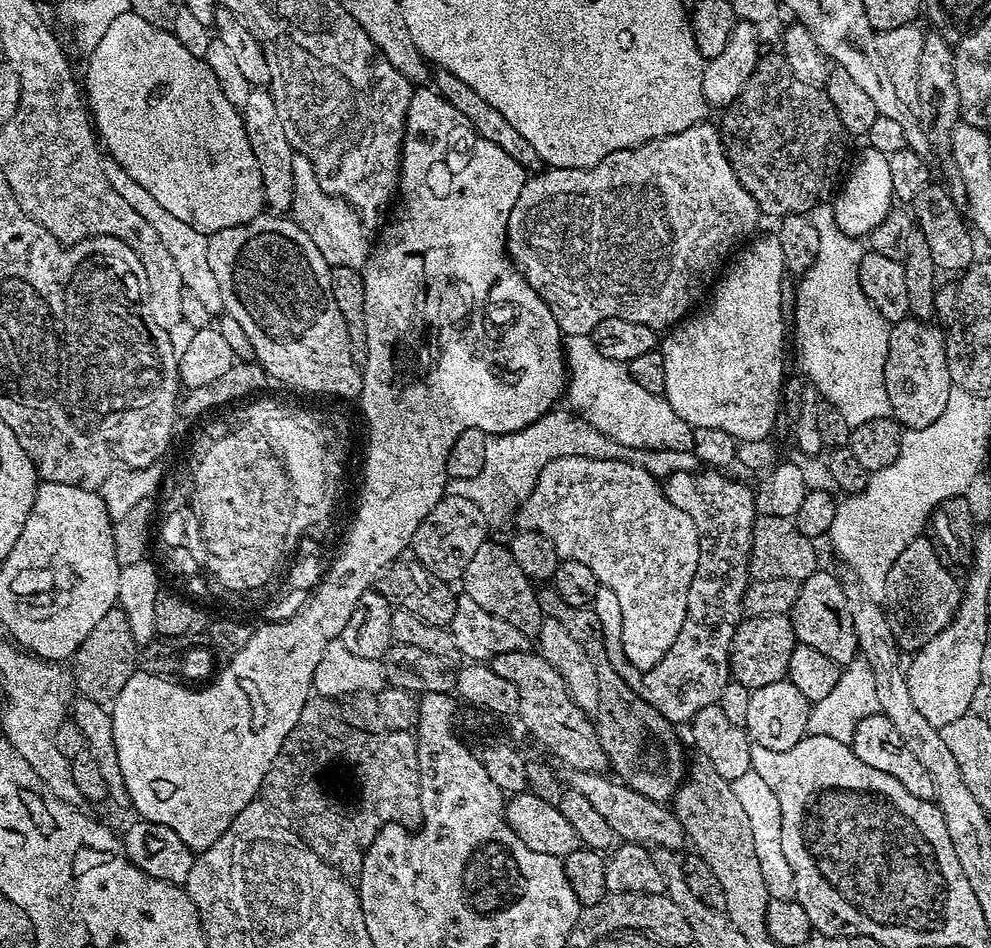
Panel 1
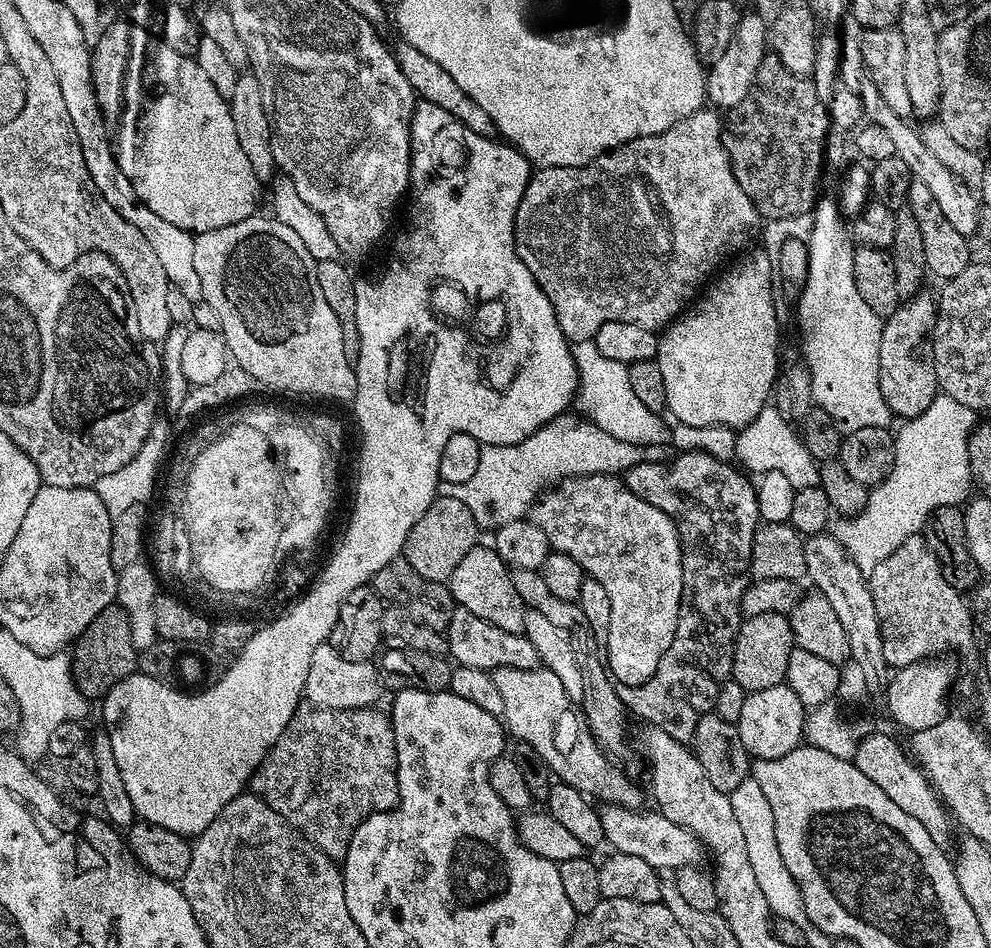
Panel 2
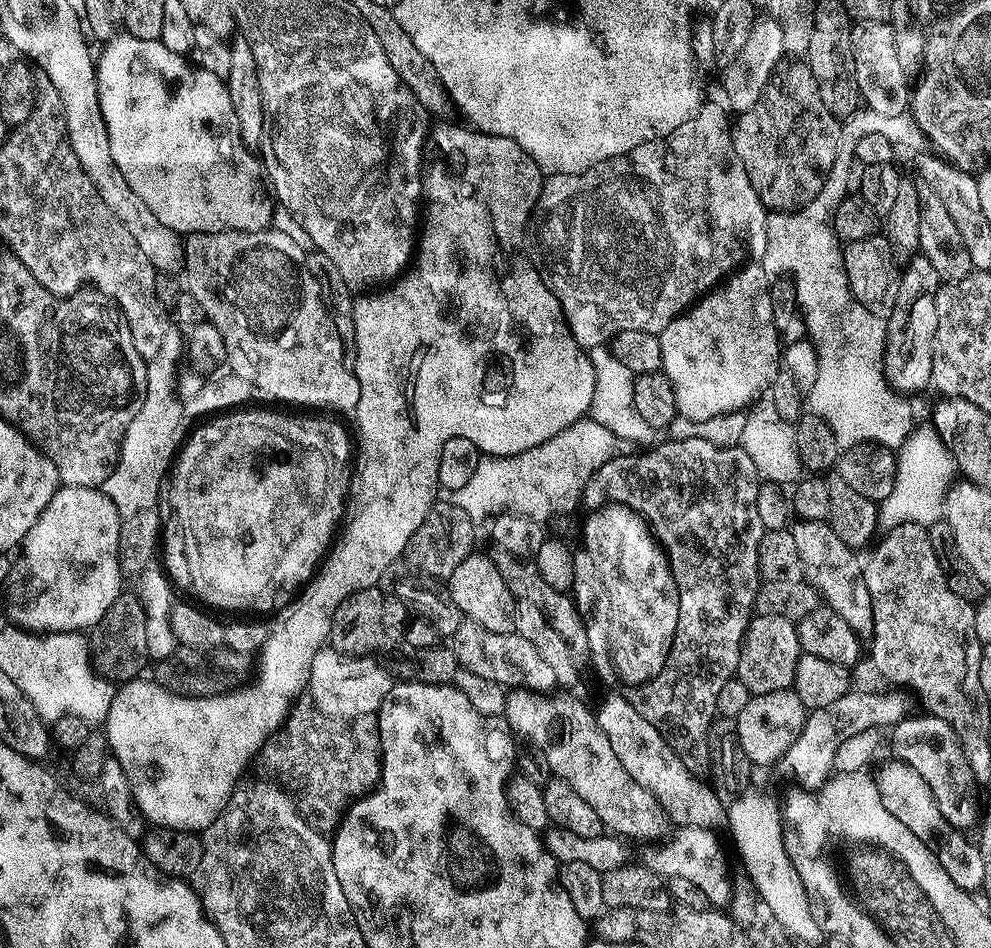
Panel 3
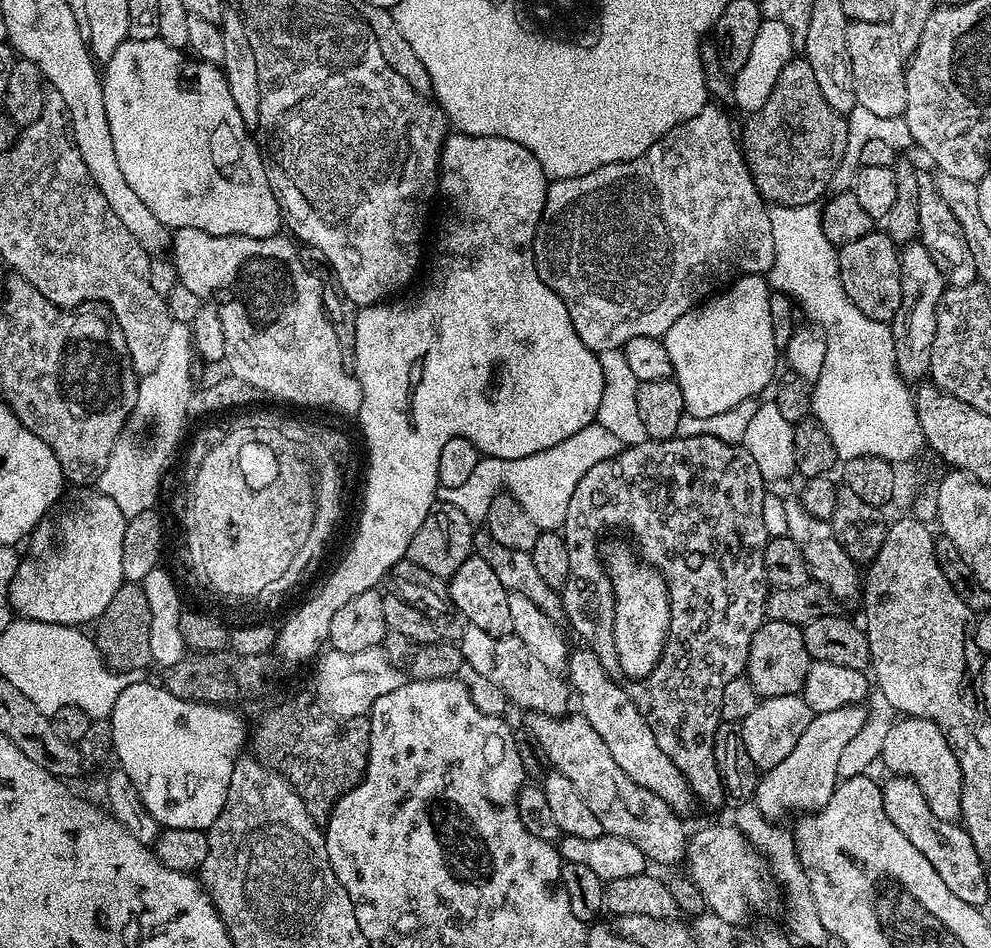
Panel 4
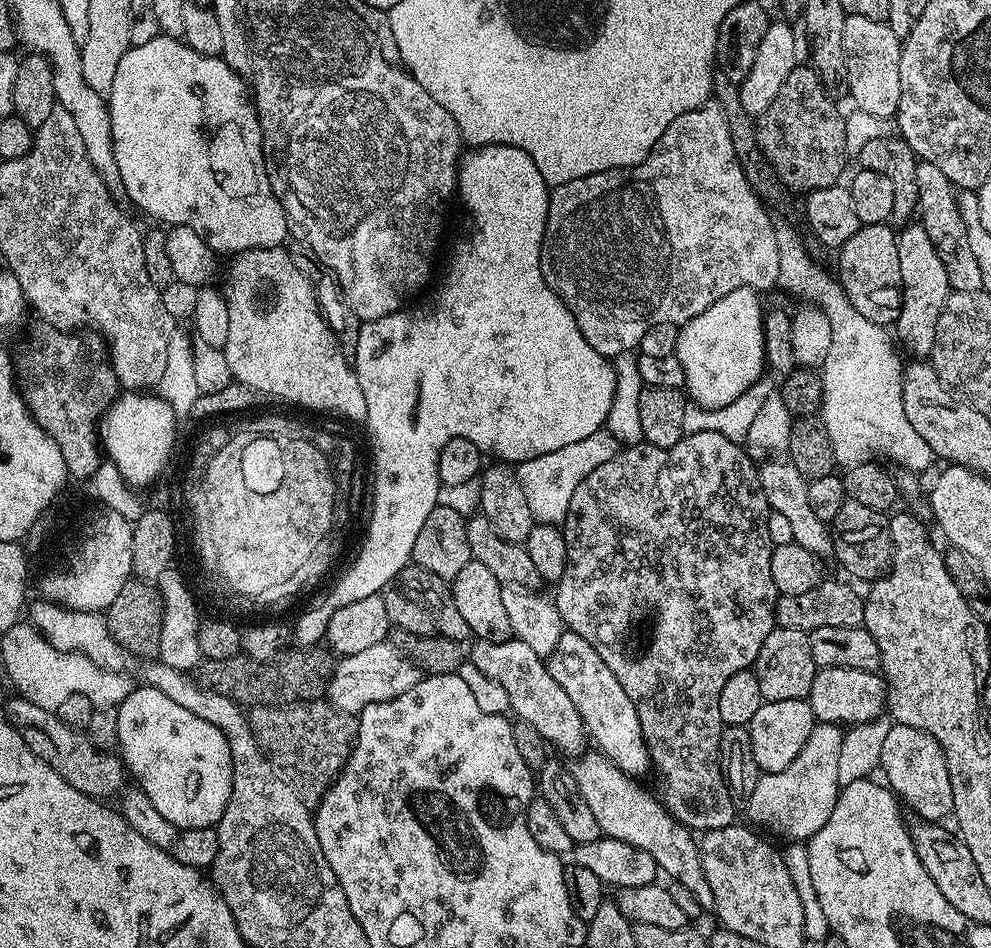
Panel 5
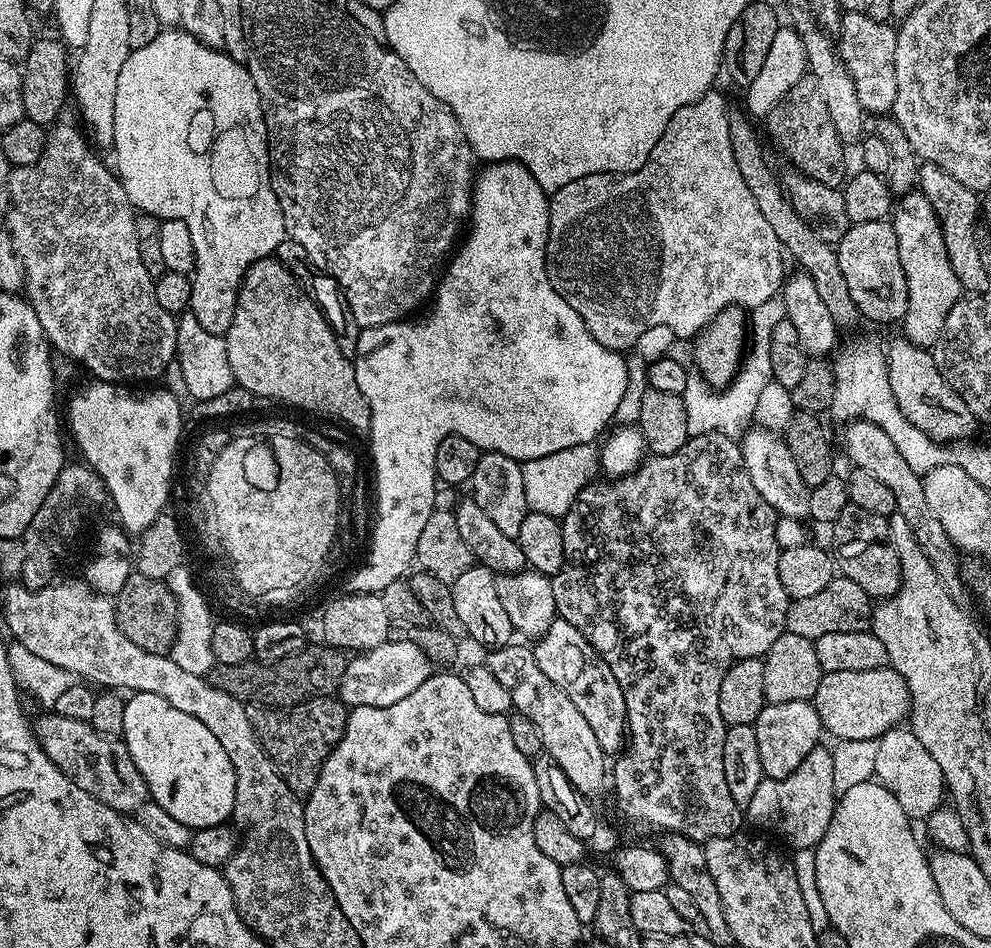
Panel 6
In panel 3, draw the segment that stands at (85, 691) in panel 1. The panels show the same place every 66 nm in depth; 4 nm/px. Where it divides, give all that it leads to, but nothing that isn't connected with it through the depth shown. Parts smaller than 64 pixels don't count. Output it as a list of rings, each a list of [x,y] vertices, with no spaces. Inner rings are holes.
[[[121,594],[110,610],[102,614],[99,622],[90,629],[87,637],[93,671],[109,682],[127,682],[137,679],[140,672],[149,667],[150,657],[146,650],[146,628],[144,611],[134,594]]]

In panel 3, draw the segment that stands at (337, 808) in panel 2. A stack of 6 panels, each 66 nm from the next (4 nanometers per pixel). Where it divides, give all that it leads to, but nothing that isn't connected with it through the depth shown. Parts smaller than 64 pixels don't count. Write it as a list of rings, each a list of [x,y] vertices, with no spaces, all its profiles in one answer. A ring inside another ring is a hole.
[[[300,702],[288,713],[284,723],[272,733],[262,749],[262,756],[272,767],[275,783],[293,800],[300,816],[310,827],[321,834],[335,833],[345,812],[353,803],[367,796],[380,783],[380,730],[375,715],[357,716],[351,723],[322,714],[315,704]]]

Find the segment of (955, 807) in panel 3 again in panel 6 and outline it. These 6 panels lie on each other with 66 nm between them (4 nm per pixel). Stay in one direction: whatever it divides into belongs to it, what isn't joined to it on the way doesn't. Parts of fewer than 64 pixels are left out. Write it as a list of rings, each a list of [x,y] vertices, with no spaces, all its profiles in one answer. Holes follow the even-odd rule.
[[[897,726],[880,736],[875,779],[883,788],[890,790],[894,798],[898,798],[898,806],[902,806],[902,810],[913,822],[927,821],[928,816],[941,808],[946,800],[942,766],[934,762],[934,754],[930,754],[930,750],[918,742],[908,726]]]

